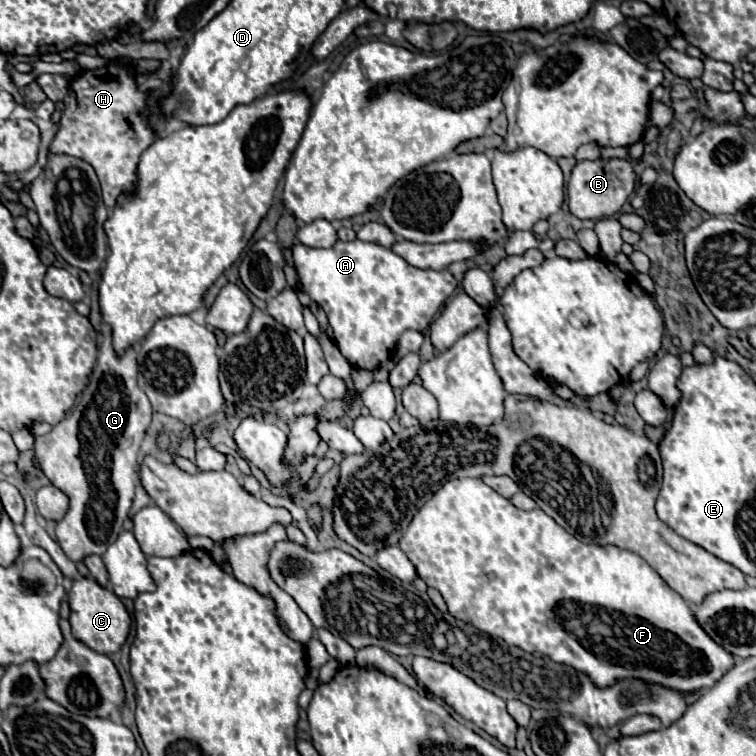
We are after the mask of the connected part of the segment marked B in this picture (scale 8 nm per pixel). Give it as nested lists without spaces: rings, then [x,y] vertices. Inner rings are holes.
[[[596,159],[596,161],[578,161],[572,169],[568,181],[568,207],[578,219],[606,219],[614,217],[628,197],[636,189],[636,171],[630,159]]]

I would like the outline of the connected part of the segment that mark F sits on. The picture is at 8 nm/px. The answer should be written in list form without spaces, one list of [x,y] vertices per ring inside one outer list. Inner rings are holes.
[[[454,479],[454,481],[448,481],[444,487],[440,487],[434,493],[434,497],[430,497],[420,507],[420,511],[414,515],[414,519],[410,521],[410,525],[408,525],[408,529],[402,535],[398,545],[406,553],[406,557],[412,561],[412,565],[416,567],[418,577],[428,587],[434,587],[442,593],[446,605],[448,605],[448,613],[452,617],[456,617],[460,621],[468,621],[488,635],[502,637],[508,645],[516,645],[528,653],[540,651],[544,655],[550,655],[552,661],[570,665],[570,667],[586,673],[598,687],[612,685],[614,681],[618,681],[622,677],[638,677],[638,679],[644,679],[648,683],[660,683],[660,685],[676,689],[676,691],[692,693],[692,691],[710,689],[736,663],[736,659],[730,653],[726,653],[718,643],[714,643],[702,631],[702,627],[696,623],[686,601],[674,589],[670,589],[668,583],[640,555],[626,551],[626,549],[620,549],[616,545],[604,545],[604,547],[602,545],[586,545],[586,543],[578,541],[574,535],[570,535],[566,529],[562,529],[542,509],[522,511],[522,509],[514,507],[506,497],[498,495],[492,487],[484,485],[482,479]]]

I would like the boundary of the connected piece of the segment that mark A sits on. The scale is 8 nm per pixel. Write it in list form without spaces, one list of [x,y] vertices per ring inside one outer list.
[[[336,241],[330,249],[314,249],[302,243],[294,243],[294,267],[300,279],[300,289],[310,295],[328,315],[330,327],[334,329],[334,341],[348,363],[356,369],[374,371],[380,363],[390,359],[390,351],[398,343],[398,337],[406,329],[424,331],[440,307],[450,299],[456,291],[456,279],[450,271],[432,271],[432,269],[416,269],[408,265],[402,257],[392,253],[386,247],[364,243],[364,241]]]

